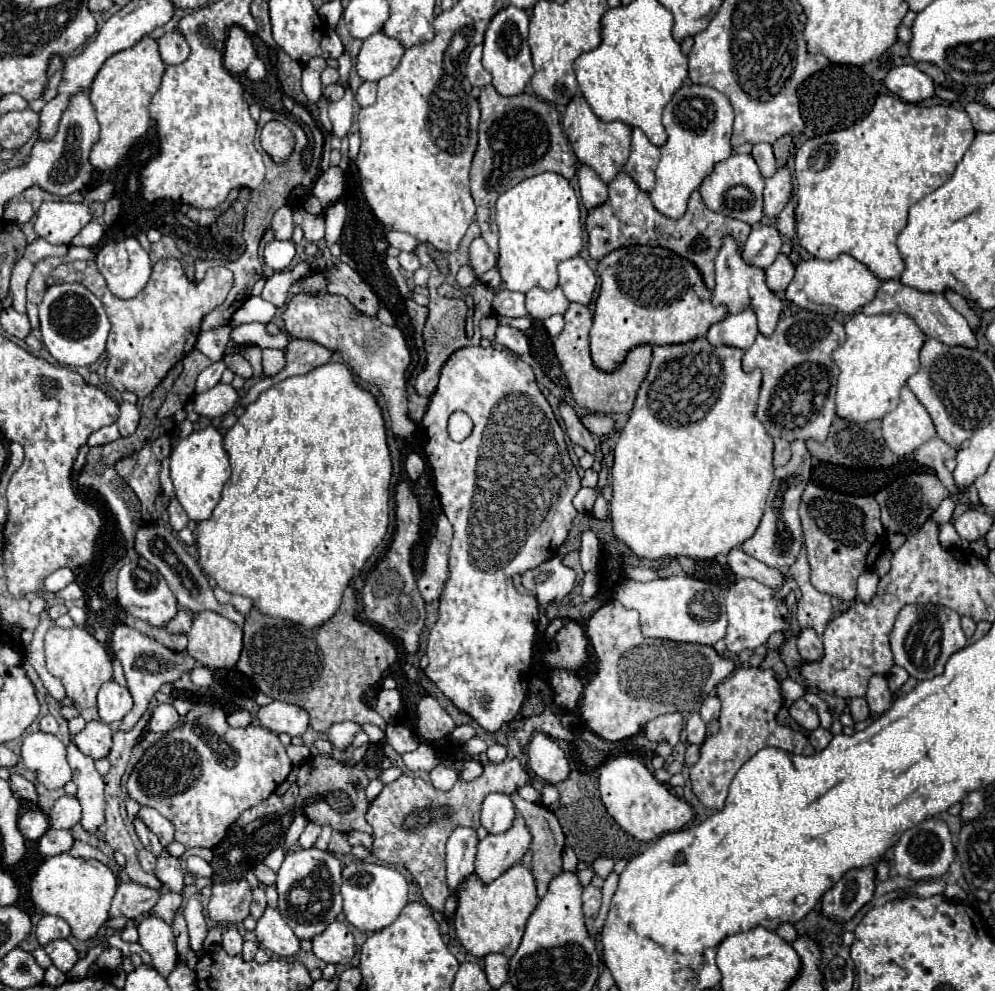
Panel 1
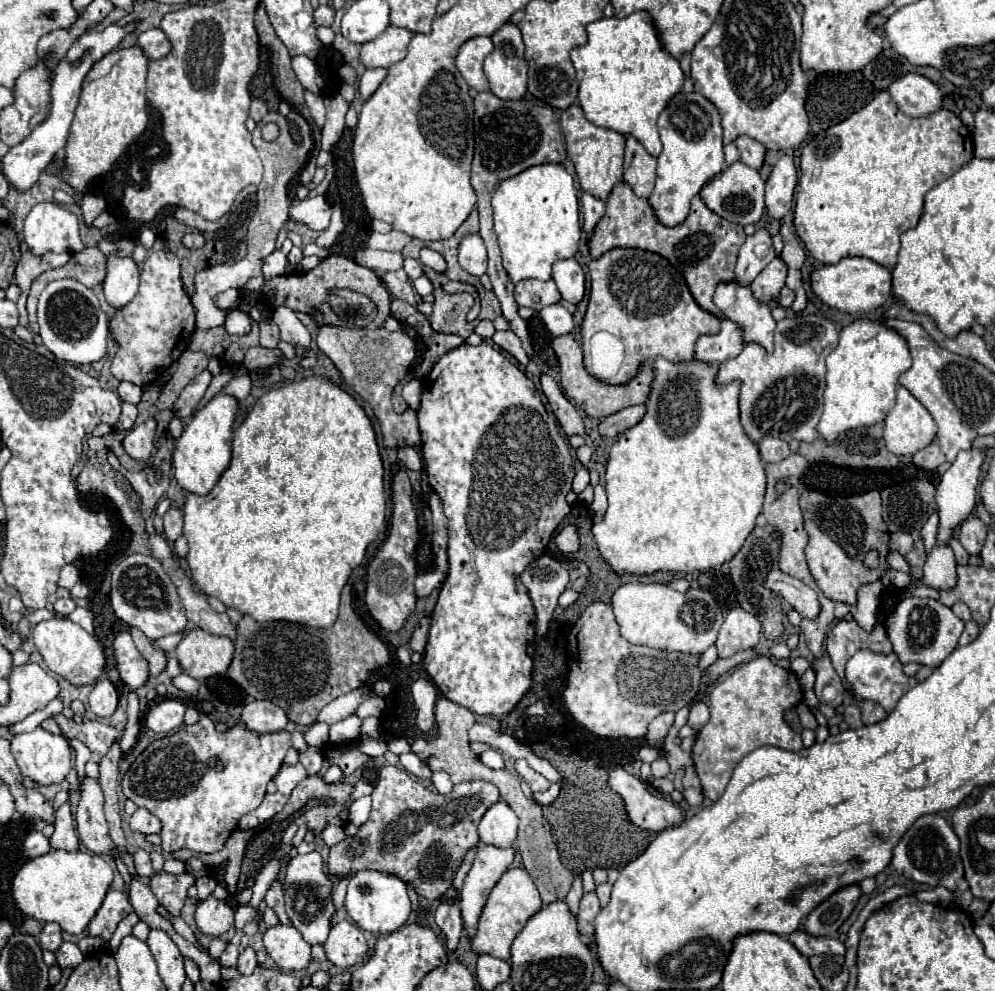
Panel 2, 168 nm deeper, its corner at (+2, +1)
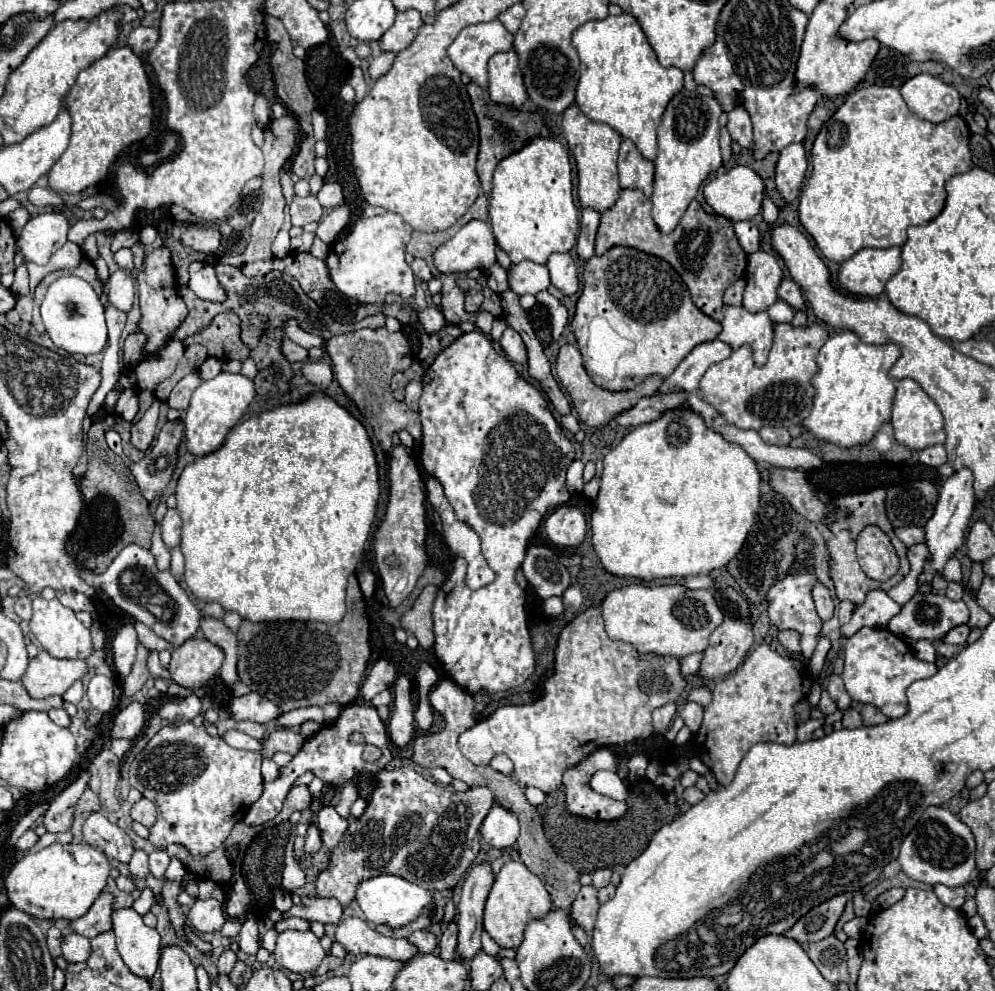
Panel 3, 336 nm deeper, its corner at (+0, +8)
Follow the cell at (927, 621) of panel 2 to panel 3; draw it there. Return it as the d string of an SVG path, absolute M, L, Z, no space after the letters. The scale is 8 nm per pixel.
M916 592L906 604L902 604L900 614L896 614L888 622L888 630L892 634L896 634L898 638L902 638L904 642L908 642L910 646L914 646L918 640L930 640L930 642L942 640L954 626L966 624L968 618L970 618L970 614L968 614L968 608L966 608L966 604L962 600L954 602L954 600L950 600L950 598L942 596L942 594Z

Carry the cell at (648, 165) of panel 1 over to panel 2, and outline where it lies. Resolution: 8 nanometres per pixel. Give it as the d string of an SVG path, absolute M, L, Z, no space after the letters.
M626 137L624 151L624 183L632 187L638 197L648 199L656 181L656 159L634 139Z

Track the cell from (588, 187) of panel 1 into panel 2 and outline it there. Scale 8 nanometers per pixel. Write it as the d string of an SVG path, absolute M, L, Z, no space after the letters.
M582 193L580 197L580 205L582 205L582 223L584 223L584 231L586 237L590 239L594 233L596 223L602 219L604 215L604 201L592 197L590 193Z

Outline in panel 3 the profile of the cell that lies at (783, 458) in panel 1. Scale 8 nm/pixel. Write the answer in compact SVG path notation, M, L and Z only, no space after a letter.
M764 426L758 434L764 442L774 444L774 446L788 446L790 440L792 440L786 428L768 428L768 426Z

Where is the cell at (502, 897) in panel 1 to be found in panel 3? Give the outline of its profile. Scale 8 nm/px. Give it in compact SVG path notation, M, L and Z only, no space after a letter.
M508 862L496 874L496 882L488 894L484 908L484 930L500 948L518 948L522 942L522 930L528 920L542 918L552 910L552 900L542 880L532 874L522 862Z

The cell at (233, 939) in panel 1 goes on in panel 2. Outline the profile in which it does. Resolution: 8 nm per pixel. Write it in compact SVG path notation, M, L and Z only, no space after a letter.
M230 943L228 947L226 947L226 951L220 955L220 965L222 967L234 967L236 965L236 961L238 961L238 949Z

